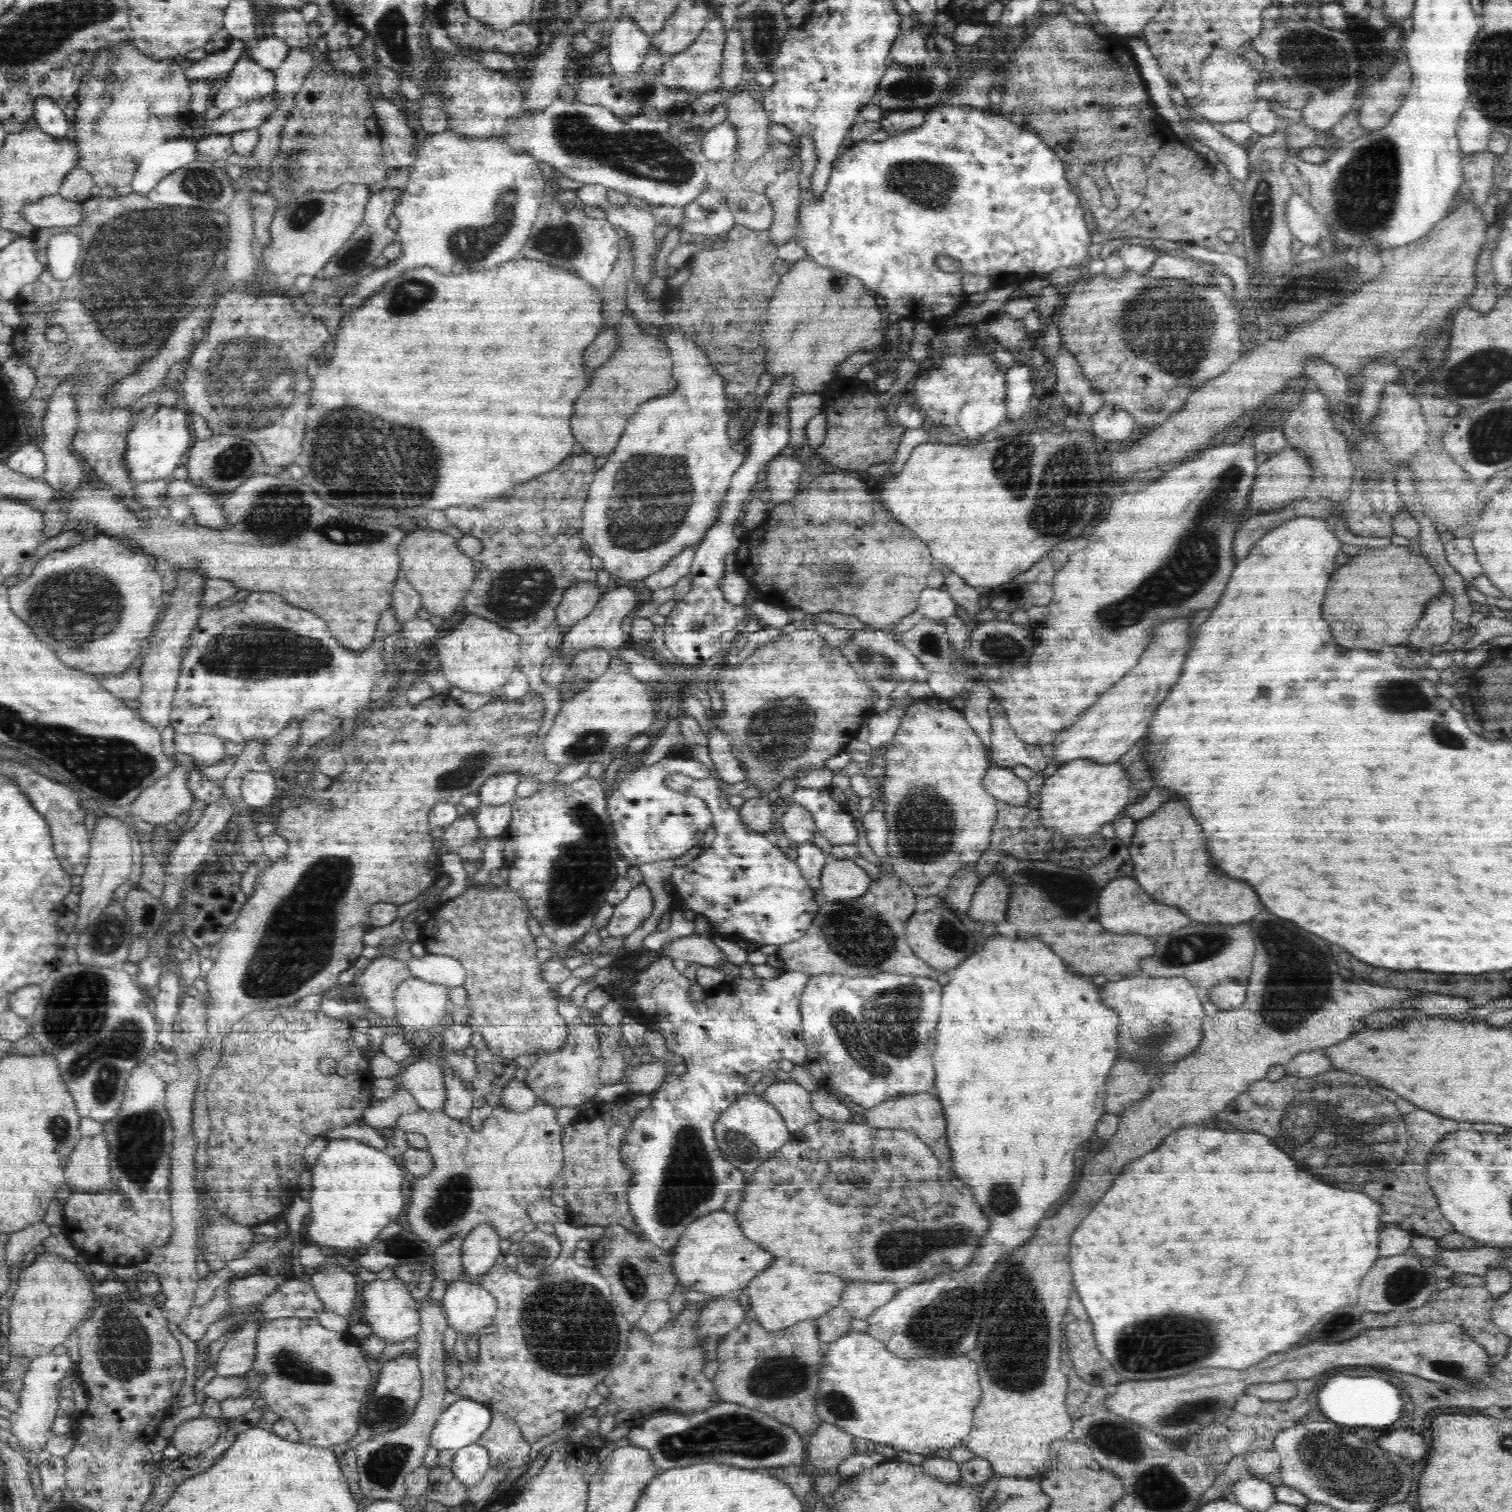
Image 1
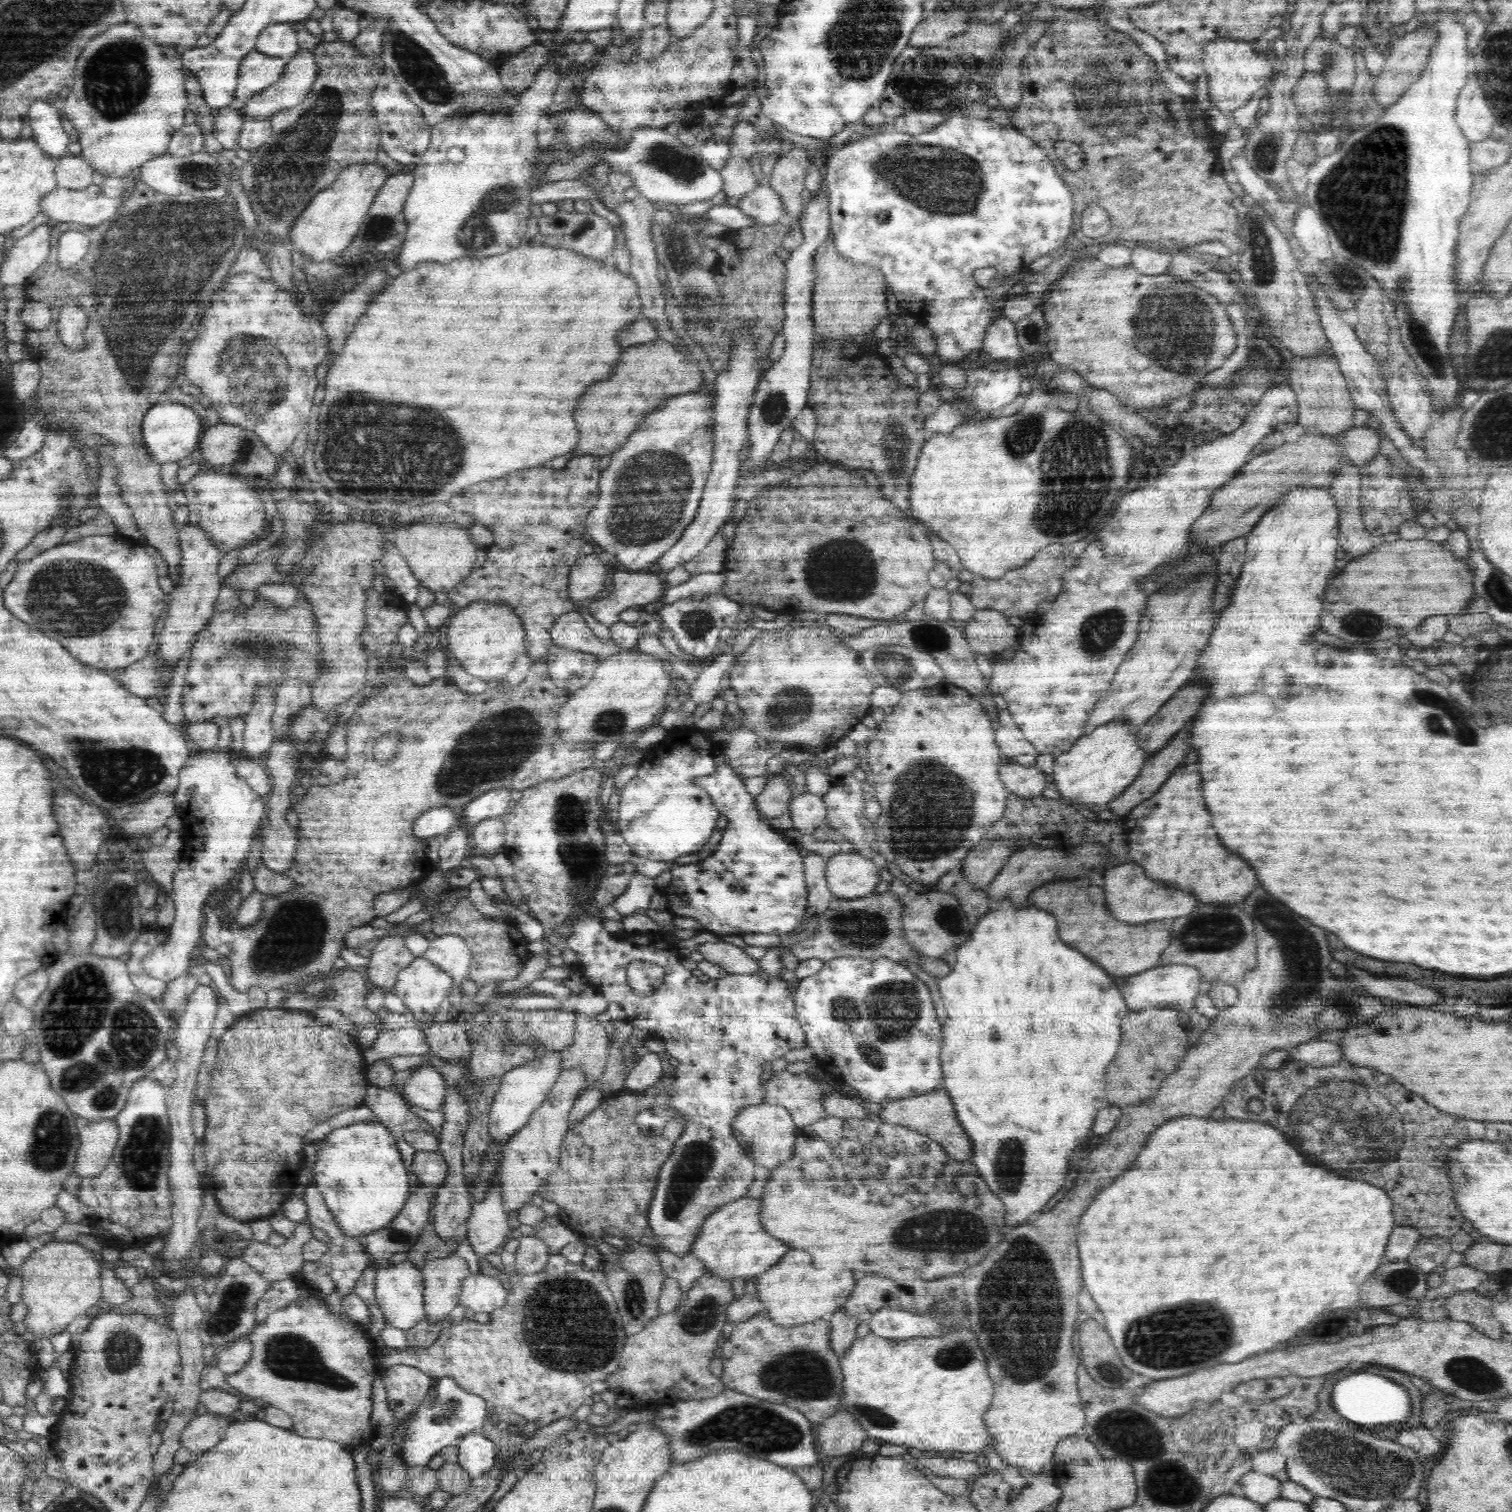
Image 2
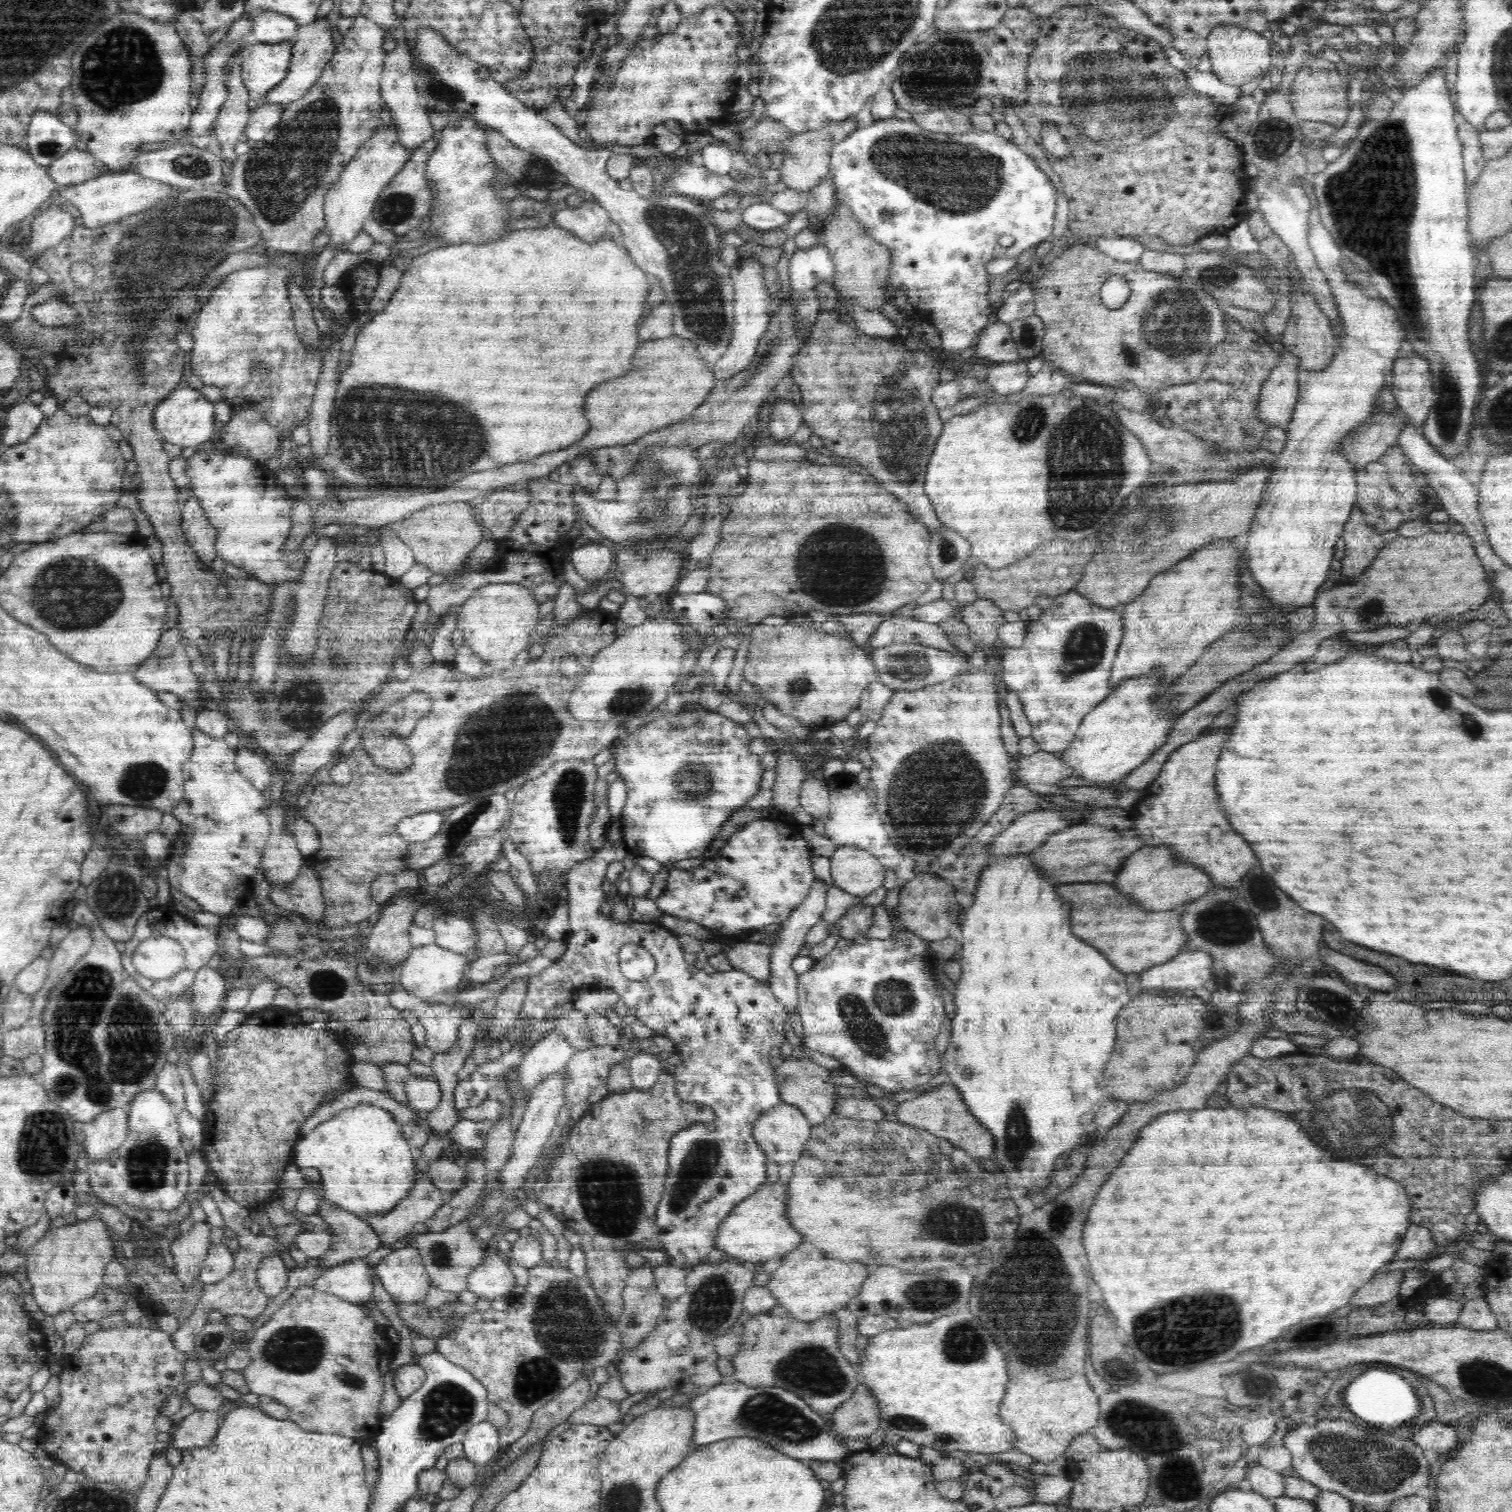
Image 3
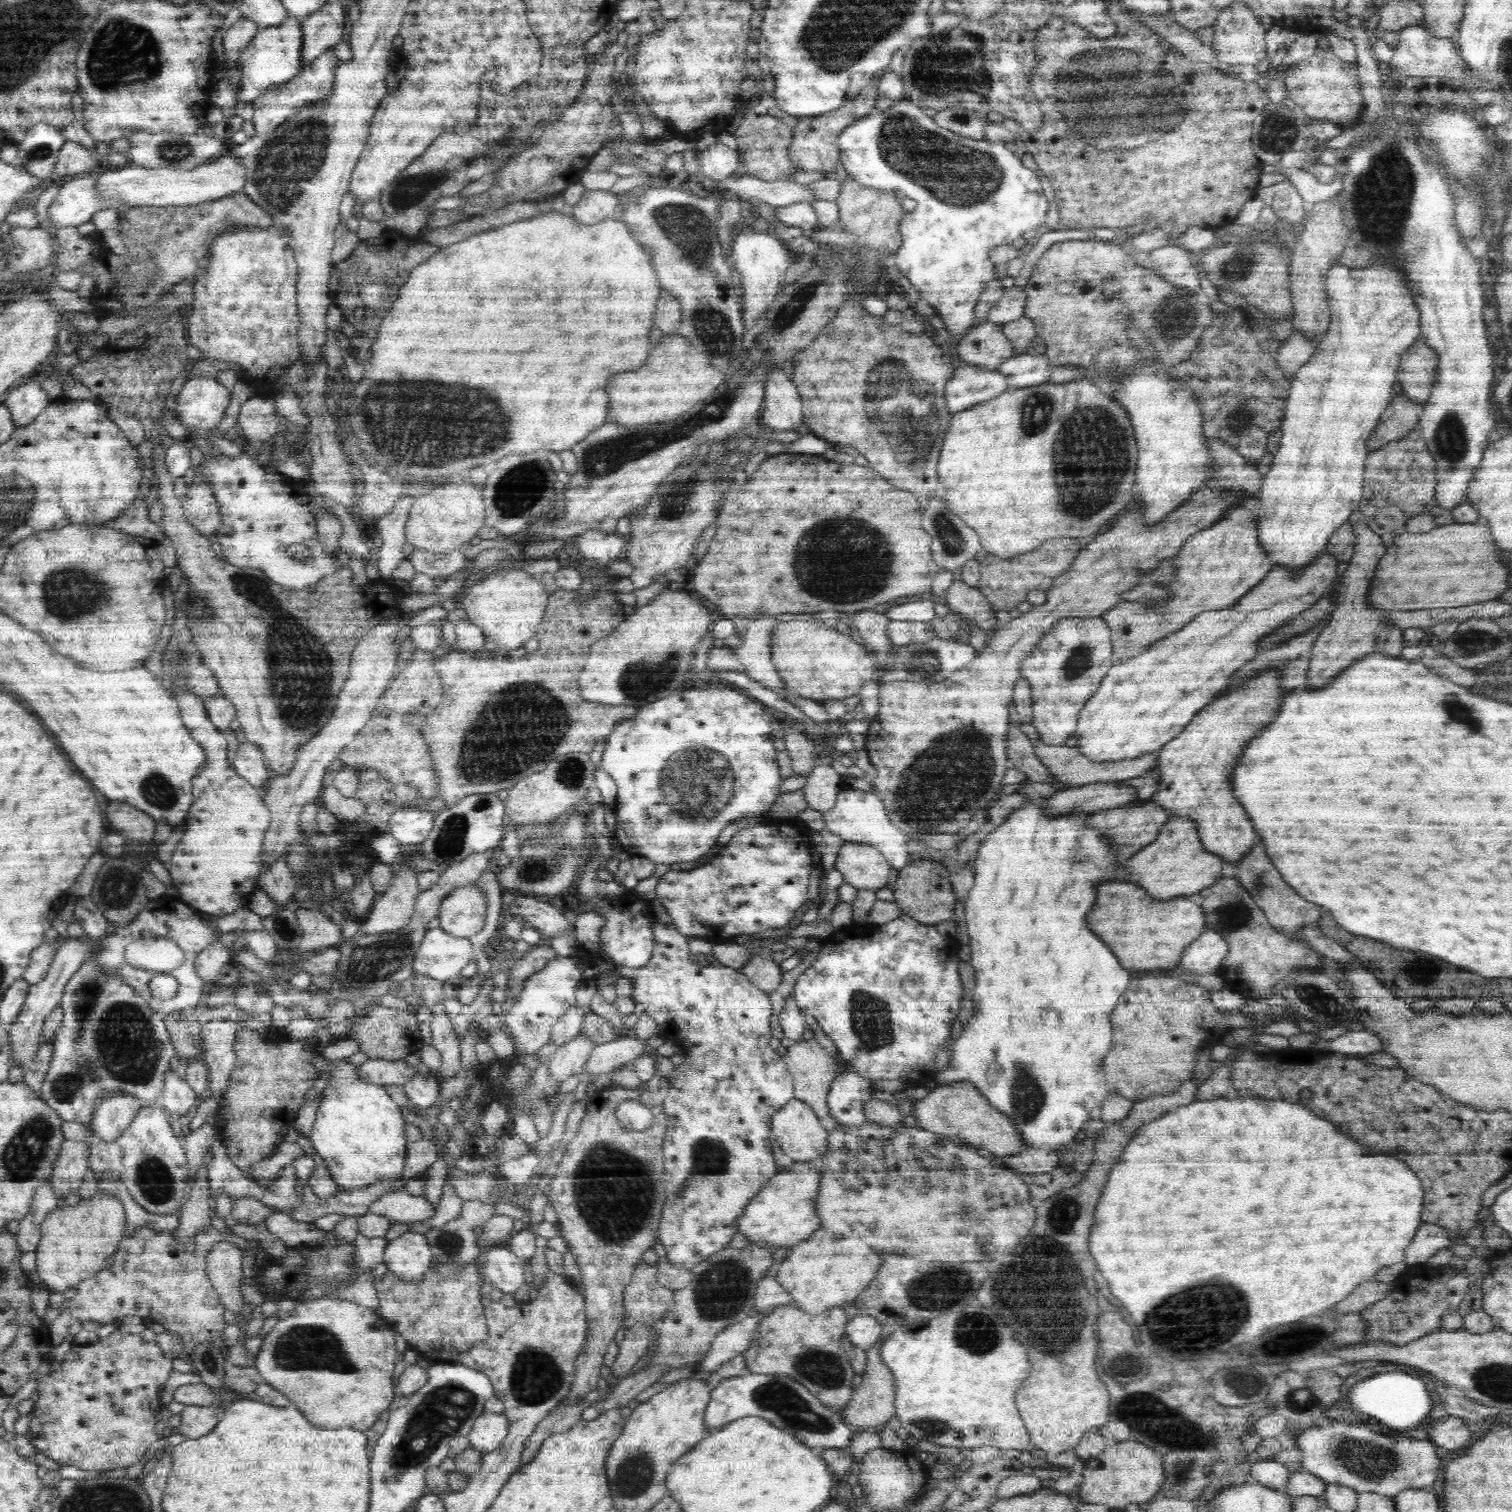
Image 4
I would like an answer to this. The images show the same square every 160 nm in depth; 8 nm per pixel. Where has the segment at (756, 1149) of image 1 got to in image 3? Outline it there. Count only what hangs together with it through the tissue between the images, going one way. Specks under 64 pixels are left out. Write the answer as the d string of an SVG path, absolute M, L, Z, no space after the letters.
M784 1102L761 1114L753 1122L751 1133L769 1160L793 1163L811 1138L811 1126L797 1106Z

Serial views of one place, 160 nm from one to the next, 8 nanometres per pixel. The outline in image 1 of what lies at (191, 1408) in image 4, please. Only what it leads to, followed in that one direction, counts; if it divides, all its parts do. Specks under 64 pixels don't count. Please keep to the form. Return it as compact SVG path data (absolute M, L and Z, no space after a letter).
M196 1417L183 1421L173 1435L173 1446L186 1457L192 1457L212 1447L221 1436L216 1418Z

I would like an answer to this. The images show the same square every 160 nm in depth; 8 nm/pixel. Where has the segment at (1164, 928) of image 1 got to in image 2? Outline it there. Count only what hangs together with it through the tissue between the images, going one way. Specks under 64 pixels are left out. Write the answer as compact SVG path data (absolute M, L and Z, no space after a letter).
M1129 861L1126 864L1112 867L1106 870L1102 877L1106 907L1111 916L1120 922L1146 924L1146 922L1154 922L1154 920L1171 921L1190 914L1198 906L1193 894L1171 888L1171 886L1164 886L1157 880L1150 880L1144 874L1144 869L1135 862Z

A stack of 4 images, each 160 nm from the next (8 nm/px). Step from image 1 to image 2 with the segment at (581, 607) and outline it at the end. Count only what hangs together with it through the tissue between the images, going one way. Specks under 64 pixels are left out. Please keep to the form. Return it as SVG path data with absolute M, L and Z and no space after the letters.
M599 550L577 557L570 571L567 591L570 601L576 603L576 606L594 598L605 588L607 566L602 564L598 555Z

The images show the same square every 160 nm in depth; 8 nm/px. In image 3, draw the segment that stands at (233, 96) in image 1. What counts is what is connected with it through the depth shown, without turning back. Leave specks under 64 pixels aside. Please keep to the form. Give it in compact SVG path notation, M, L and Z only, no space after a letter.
M292 41L280 42L280 44L264 44L258 42L258 44L253 44L252 46L248 45L241 50L241 77L242 82L247 88L250 99L260 102L271 88L280 84L281 80L284 80L292 58L292 46Z

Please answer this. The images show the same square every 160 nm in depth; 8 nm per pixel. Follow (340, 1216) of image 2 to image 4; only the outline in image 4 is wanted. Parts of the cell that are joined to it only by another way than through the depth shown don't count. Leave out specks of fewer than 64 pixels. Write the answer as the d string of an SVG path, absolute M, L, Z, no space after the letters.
M319 1053L314 1058L314 1067L318 1071L318 1077L324 1074L324 1071L329 1072L331 1081L321 1095L323 1101L318 1104L318 1116L307 1138L312 1143L314 1154L318 1154L326 1162L330 1176L340 1190L352 1192L378 1182L402 1180L409 1144L405 1137L407 1122L403 1119L400 1106L390 1098L384 1086L362 1083L362 1078L357 1075L359 1066L347 1063L347 1058L330 1062Z

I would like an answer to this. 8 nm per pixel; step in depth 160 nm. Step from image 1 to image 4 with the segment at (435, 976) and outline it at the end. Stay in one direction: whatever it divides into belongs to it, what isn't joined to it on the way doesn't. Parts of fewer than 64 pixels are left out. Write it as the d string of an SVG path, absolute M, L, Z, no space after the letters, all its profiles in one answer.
M474 884L456 888L440 904L437 920L439 927L450 936L470 938L484 926L486 901Z

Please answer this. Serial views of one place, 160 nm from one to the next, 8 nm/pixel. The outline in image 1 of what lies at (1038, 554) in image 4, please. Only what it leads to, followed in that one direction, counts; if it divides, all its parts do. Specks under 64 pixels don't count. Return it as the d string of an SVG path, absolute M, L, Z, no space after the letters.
M1043 556L1032 568L1014 580L992 587L990 609L1011 613L1018 608L1030 610L1048 605L1053 600L1053 578L1064 566L1064 556Z

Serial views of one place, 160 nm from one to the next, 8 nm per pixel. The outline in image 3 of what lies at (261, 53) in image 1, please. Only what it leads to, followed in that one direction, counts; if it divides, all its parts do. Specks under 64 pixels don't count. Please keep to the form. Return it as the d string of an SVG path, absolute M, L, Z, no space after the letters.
M255 11L249 16L253 20L253 28L246 37L246 44L280 44L295 39L299 25L290 17L272 11Z

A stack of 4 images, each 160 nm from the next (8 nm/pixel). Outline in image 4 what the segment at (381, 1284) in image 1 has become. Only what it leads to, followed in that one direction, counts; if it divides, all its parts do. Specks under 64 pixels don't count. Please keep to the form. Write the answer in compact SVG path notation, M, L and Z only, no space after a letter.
M408 1232L387 1244L382 1261L398 1278L416 1283L422 1282L432 1258L426 1234Z

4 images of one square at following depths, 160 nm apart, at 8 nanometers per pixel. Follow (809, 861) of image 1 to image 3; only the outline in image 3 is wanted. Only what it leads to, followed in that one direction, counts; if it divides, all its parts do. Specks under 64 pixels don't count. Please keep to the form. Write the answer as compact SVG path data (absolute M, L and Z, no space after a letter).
M815 879L798 908L791 912L787 920L777 928L777 940L772 944L772 954L770 954L770 978L769 986L778 1001L786 1008L789 1015L799 1011L799 998L797 996L798 974L792 968L792 962L799 956L799 950L803 948L806 934L814 924L822 917L822 912L826 910L826 896L828 896L828 885L822 879Z

